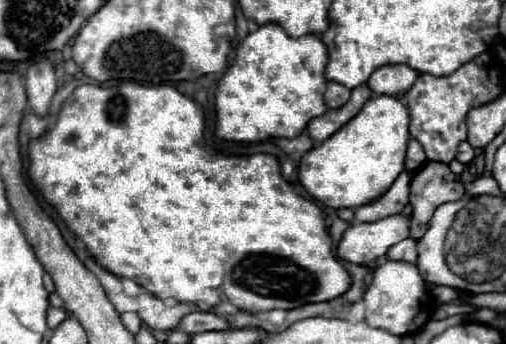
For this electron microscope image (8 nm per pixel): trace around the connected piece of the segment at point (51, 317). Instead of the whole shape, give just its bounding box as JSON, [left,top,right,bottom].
[47,306,67,328]

